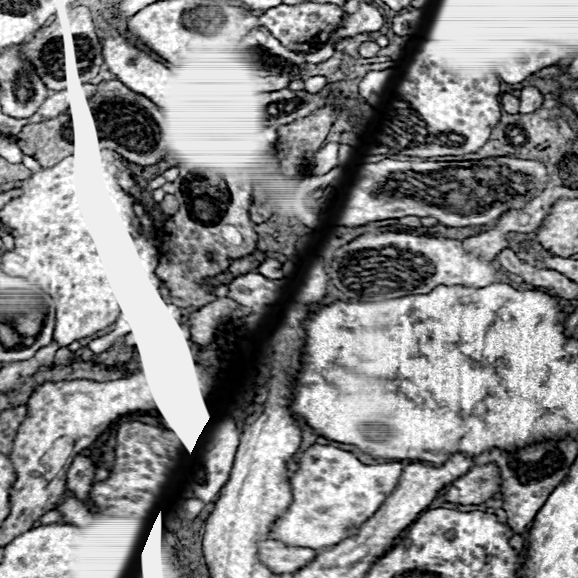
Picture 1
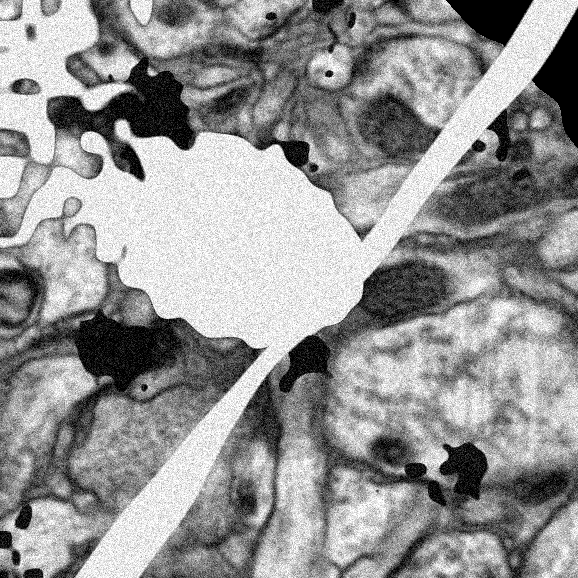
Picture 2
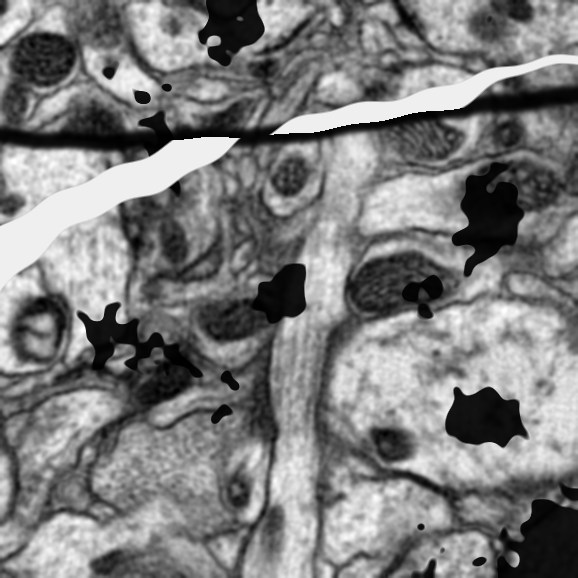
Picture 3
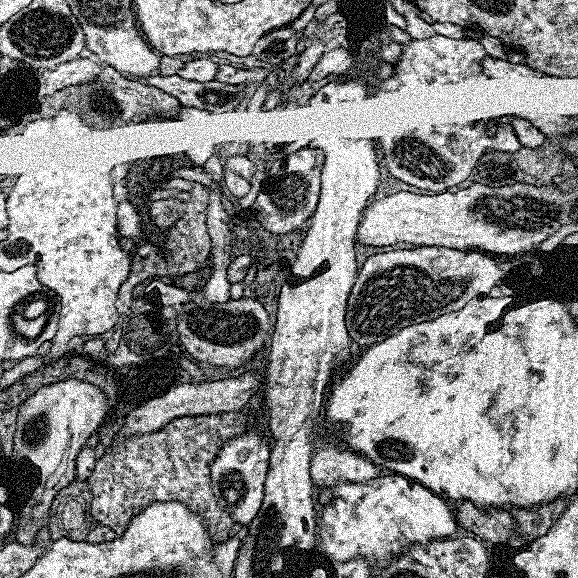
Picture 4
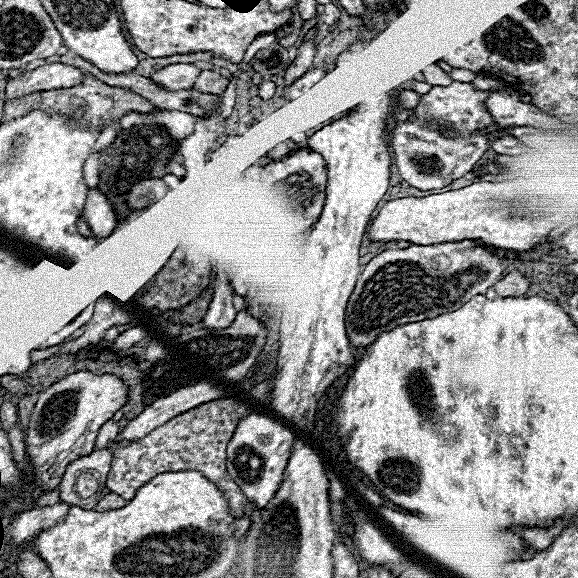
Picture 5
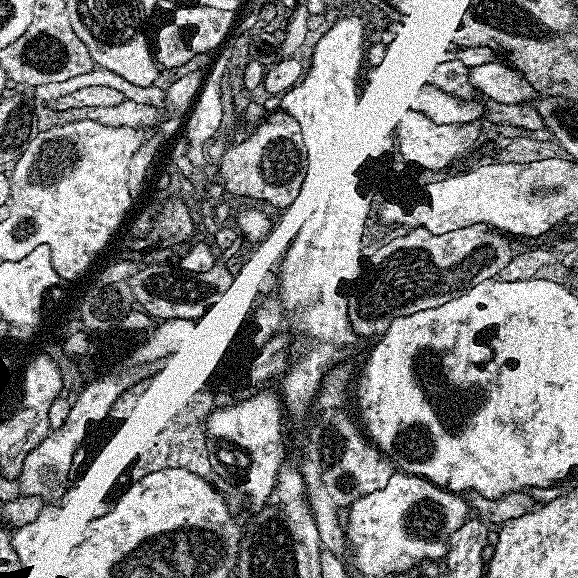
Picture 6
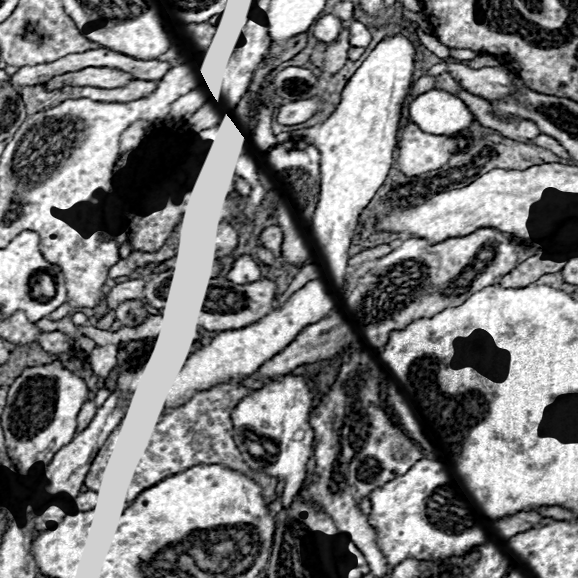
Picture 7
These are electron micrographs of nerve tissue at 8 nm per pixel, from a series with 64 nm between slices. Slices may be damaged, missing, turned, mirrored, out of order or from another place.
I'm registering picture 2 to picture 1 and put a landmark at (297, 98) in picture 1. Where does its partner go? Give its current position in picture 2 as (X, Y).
(255, 84)

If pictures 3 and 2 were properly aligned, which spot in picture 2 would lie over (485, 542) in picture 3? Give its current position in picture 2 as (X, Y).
(496, 542)

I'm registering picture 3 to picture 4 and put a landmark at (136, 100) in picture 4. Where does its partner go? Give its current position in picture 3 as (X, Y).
(133, 124)

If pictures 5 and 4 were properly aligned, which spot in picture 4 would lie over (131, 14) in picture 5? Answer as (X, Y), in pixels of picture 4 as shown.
(149, 14)

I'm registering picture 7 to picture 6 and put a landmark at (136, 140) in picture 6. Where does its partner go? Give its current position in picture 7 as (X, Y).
(129, 120)

